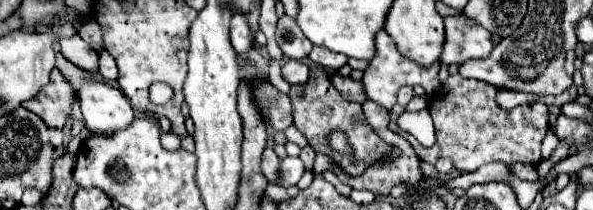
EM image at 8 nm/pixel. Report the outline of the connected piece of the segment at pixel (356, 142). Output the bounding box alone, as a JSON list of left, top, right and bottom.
[291,67,393,177]

